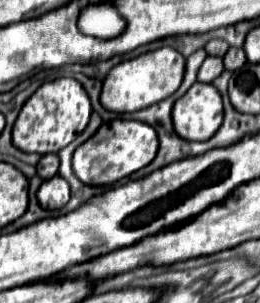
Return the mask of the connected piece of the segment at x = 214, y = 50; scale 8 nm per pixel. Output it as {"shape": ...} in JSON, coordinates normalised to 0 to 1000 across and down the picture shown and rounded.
{"shape":[[[804,132],[804,145],[788,145],[788,165],[804,185],[865,185],[881,145],[865,145],[865,132]]]}

